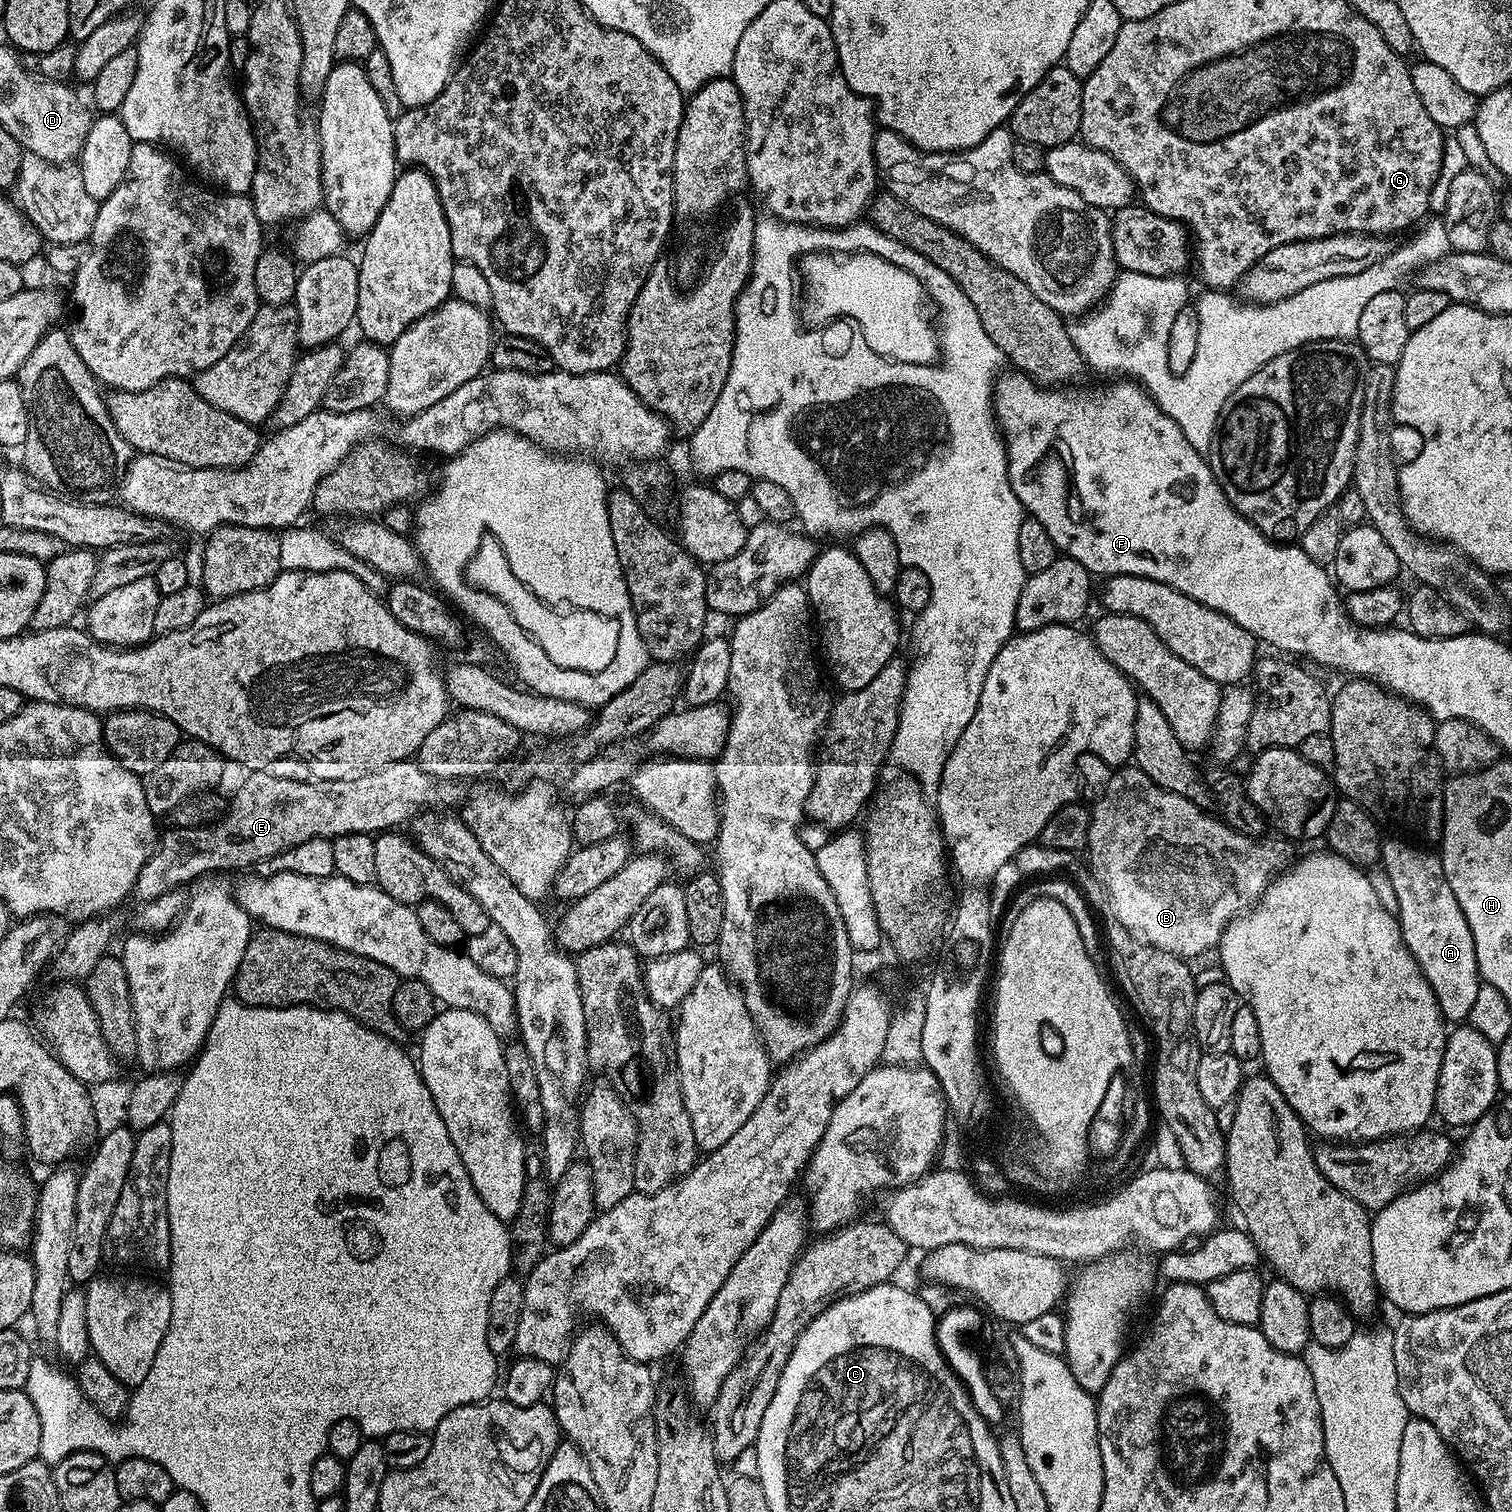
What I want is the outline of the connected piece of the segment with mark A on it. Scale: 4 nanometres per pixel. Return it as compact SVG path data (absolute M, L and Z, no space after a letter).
M1385 839L1380 845L1380 860L1398 898L1396 916L1404 944L1418 962L1426 982L1430 982L1440 1012L1445 1021L1467 1021L1482 981L1472 931L1462 914L1462 906L1458 906L1458 898L1454 898L1454 890L1450 890L1450 882L1446 882L1439 855L1411 848L1404 840Z

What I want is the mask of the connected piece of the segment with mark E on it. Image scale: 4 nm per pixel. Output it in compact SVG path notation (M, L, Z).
M415 759L395 760L378 772L368 772L353 780L322 780L307 784L304 780L287 780L275 776L272 770L252 770L240 784L236 797L227 805L226 814L215 824L203 828L172 828L159 837L152 857L142 866L134 891L137 901L143 902L158 898L167 892L179 889L182 885L204 876L207 872L236 872L239 868L255 869L264 860L274 858L310 838L335 840L342 834L379 834L399 829L399 824L407 825L415 821L425 810L452 810L463 805L466 799L465 785L459 780L440 780L426 774Z

